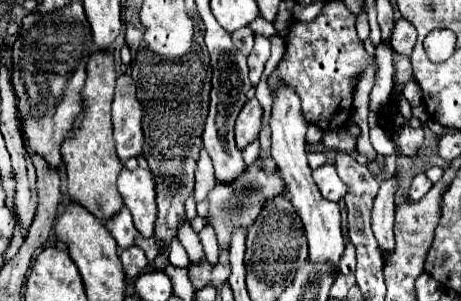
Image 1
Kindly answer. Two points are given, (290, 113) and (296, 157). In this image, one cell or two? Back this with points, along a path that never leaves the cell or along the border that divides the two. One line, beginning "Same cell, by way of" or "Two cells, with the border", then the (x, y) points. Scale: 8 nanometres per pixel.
Same cell, by way of (289, 135)

